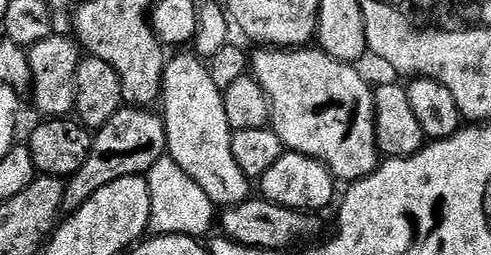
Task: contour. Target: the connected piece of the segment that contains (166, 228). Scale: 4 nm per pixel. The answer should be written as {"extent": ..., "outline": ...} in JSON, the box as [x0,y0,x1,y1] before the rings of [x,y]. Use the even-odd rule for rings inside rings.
{"extent":[146,156,215,239],"outline":[[[171,156],[160,158],[148,171],[146,178],[151,203],[151,219],[148,226],[153,236],[184,235],[200,239],[215,226],[215,204]]]}

